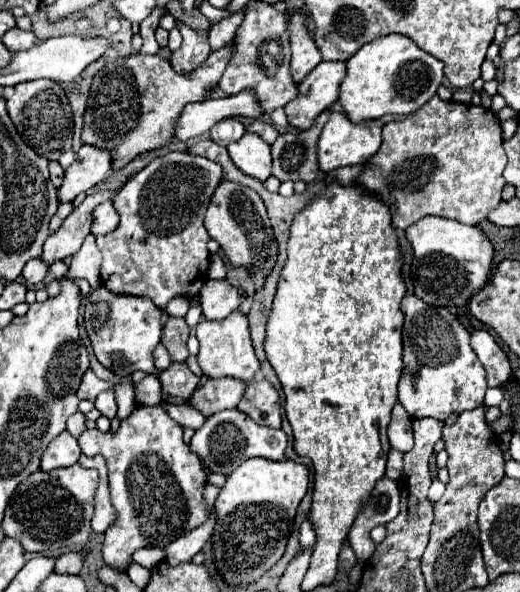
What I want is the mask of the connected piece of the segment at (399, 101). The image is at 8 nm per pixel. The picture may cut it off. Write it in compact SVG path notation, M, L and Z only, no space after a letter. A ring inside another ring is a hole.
M385 35L363 45L347 63L339 101L351 123L379 119L383 115L411 115L423 107L443 81L443 63L425 53L405 35Z

